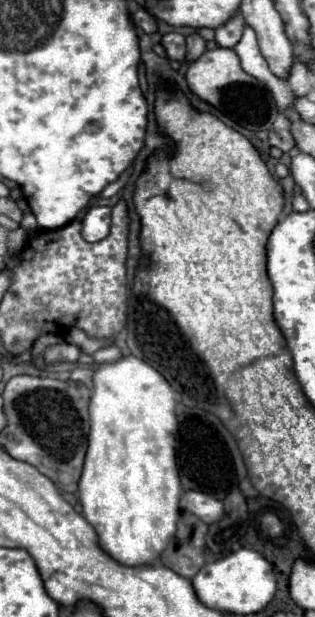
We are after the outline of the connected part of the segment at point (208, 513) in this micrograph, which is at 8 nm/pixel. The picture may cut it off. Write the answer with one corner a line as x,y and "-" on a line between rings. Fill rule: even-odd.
186,492
186,494
182,494
180,506
184,510
192,512
194,516
198,516
206,524
214,524
224,516
224,504
216,498
212,498
210,494
204,494
204,492

